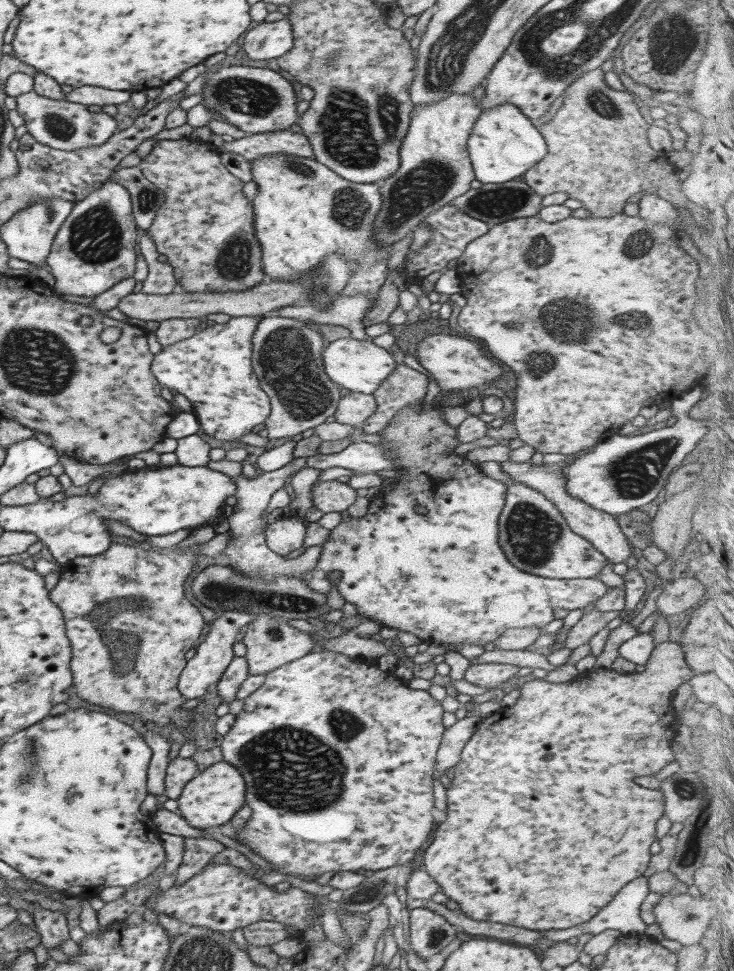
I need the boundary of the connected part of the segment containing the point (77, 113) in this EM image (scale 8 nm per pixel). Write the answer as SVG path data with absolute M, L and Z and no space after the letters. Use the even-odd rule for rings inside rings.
M32 90L25 94L14 96L16 111L23 119L26 132L39 144L57 150L77 150L88 146L103 144L117 128L113 116L100 111L91 113L83 104L70 103L65 100L51 100L35 94Z

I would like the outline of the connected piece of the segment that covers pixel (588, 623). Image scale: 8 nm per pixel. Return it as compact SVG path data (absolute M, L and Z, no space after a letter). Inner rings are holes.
M595 609L582 615L582 617L575 623L564 642L564 647L569 650L585 644L596 632L599 632L607 622L613 620L613 618L619 616L620 612L617 611L605 611L601 612Z

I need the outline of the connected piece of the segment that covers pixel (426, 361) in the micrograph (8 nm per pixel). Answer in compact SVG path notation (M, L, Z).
M433 334L425 336L415 350L417 362L429 372L429 376L439 386L438 394L449 396L457 390L467 390L468 388L477 388L482 384L494 381L498 385L499 378L503 370L500 363L493 359L487 351L475 340L466 340L461 336L449 336L447 334Z

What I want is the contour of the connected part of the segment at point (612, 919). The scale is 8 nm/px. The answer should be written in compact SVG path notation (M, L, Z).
M641 875L626 883L597 914L587 922L561 930L542 930L549 940L565 941L582 934L599 934L603 930L618 930L625 934L640 934L646 925L639 918L639 905L648 893L648 882Z

